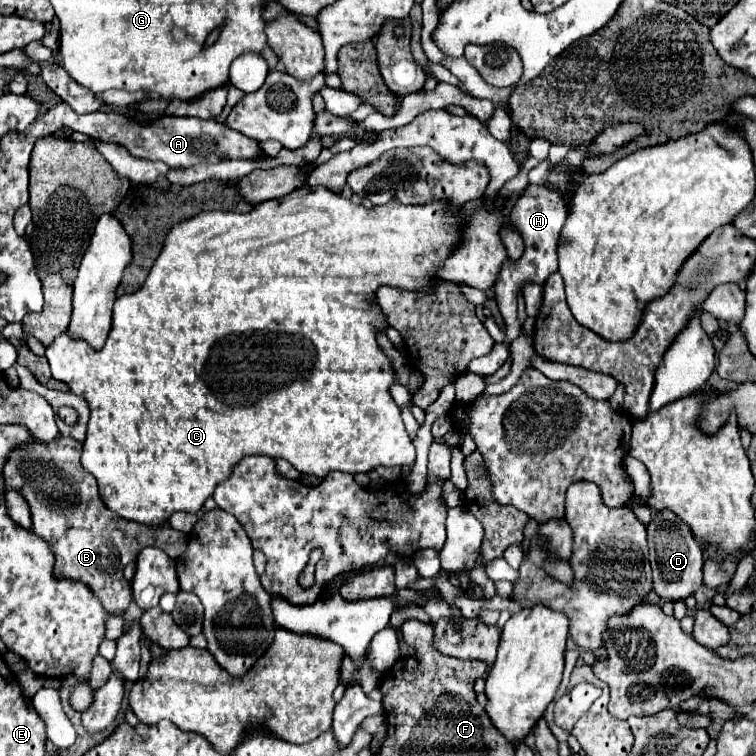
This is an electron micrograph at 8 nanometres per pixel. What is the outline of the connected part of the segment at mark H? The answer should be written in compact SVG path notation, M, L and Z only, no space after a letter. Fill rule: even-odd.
M528 185L524 193L518 197L518 201L514 203L510 219L510 223L518 227L518 233L524 239L524 255L518 261L508 259L508 263L504 263L504 271L500 271L500 283L496 283L494 287L494 299L508 325L506 339L502 343L496 343L488 355L472 360L476 361L476 365L488 365L492 371L488 375L495 373L506 362L509 356L508 346L522 331L522 325L518 323L518 315L516 315L516 303L526 283L544 283L554 271L558 271L558 261L556 261L558 245L556 244L566 221L566 204L556 189L542 187L542 185Z

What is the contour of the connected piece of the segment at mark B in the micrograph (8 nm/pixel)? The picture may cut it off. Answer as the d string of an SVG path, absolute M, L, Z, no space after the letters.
M56 437L50 443L30 441L10 453L4 465L4 481L10 489L20 491L32 513L32 531L46 539L56 555L56 577L84 581L88 589L100 599L110 615L126 611L132 601L130 583L122 577L124 567L136 559L136 555L152 545L166 551L172 559L184 553L188 535L170 527L144 527L120 519L116 513L104 507L98 493L96 479L80 465L82 443L76 439Z

